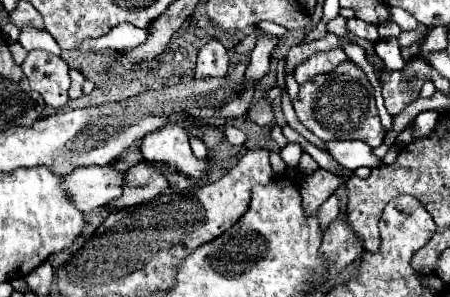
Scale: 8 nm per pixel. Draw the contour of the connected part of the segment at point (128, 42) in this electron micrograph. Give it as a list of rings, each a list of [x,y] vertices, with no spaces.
[[[120,24],[112,28],[112,34],[106,34],[96,39],[87,39],[78,46],[78,50],[97,51],[102,49],[110,50],[132,50],[140,44],[144,44],[148,38],[148,30],[130,26],[130,24]]]

